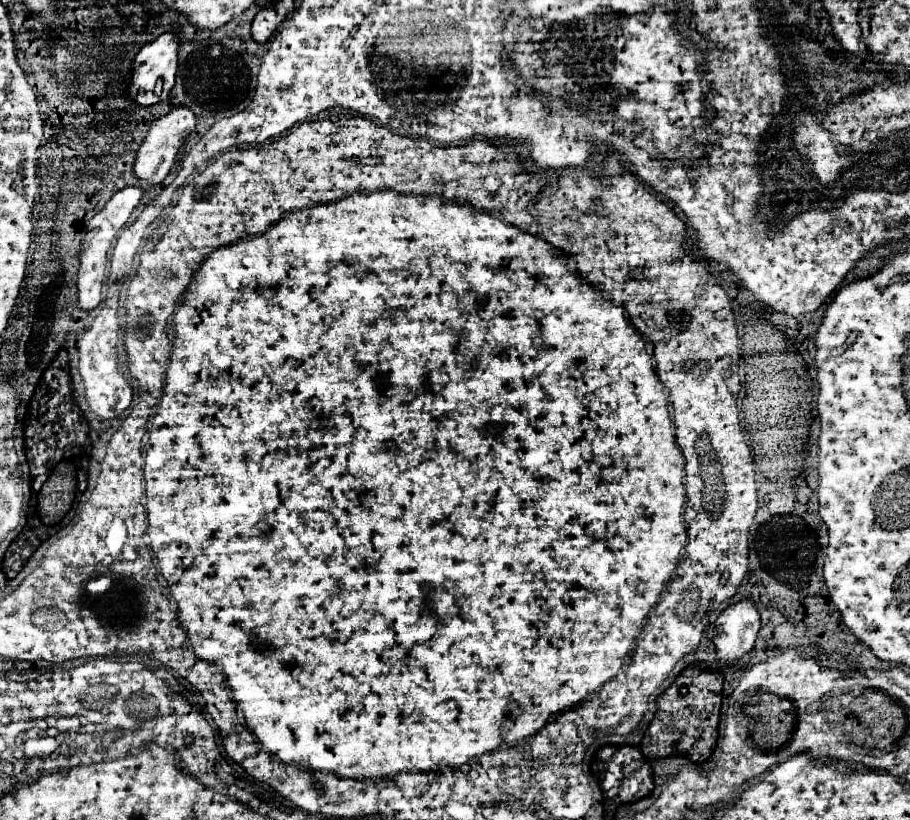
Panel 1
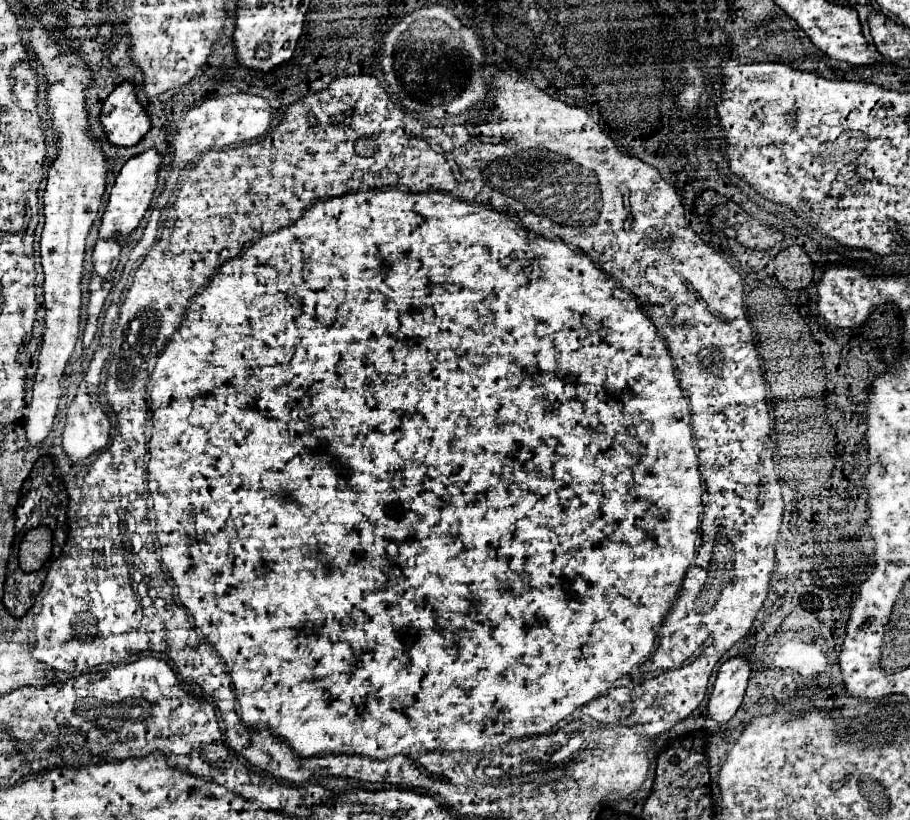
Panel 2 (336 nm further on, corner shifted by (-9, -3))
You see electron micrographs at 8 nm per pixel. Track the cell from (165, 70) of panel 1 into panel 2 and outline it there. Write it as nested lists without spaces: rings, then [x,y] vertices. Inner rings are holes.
[[[121,83],[103,103],[99,121],[103,125],[107,141],[115,147],[137,145],[151,129],[149,115],[135,99],[133,89],[133,83]]]

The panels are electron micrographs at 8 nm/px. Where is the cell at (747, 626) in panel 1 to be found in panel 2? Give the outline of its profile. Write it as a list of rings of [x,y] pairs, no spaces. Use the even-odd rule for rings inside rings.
[[[733,657],[721,665],[707,703],[709,717],[713,717],[719,725],[727,723],[737,713],[745,697],[749,673],[751,667],[745,657]]]

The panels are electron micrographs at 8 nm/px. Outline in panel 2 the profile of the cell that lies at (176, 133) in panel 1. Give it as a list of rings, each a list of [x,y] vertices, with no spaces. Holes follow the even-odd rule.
[[[147,149],[145,153],[131,157],[121,173],[115,179],[115,185],[111,189],[109,195],[109,203],[101,221],[101,229],[99,229],[99,239],[119,239],[119,241],[127,241],[129,235],[139,227],[145,211],[149,209],[149,203],[153,199],[155,193],[155,185],[157,185],[157,171],[161,165],[161,155],[155,149]]]

